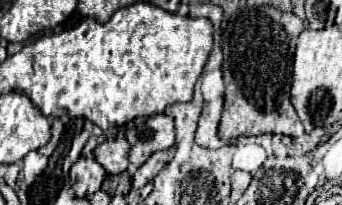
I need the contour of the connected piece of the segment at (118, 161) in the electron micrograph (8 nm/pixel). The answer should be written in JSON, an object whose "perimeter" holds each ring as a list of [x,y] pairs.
{"perimeter":[[[124,136],[106,140],[98,144],[94,150],[96,160],[104,166],[108,174],[122,174],[128,168],[128,152],[130,152],[130,144]]]}

